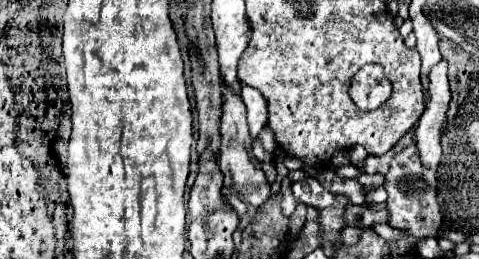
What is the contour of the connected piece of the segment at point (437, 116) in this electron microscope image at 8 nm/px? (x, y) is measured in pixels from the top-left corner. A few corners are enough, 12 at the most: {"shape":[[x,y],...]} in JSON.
{"shape":[[440,61],[430,75],[430,103],[416,127],[424,169],[440,163],[440,131],[450,103]]}

